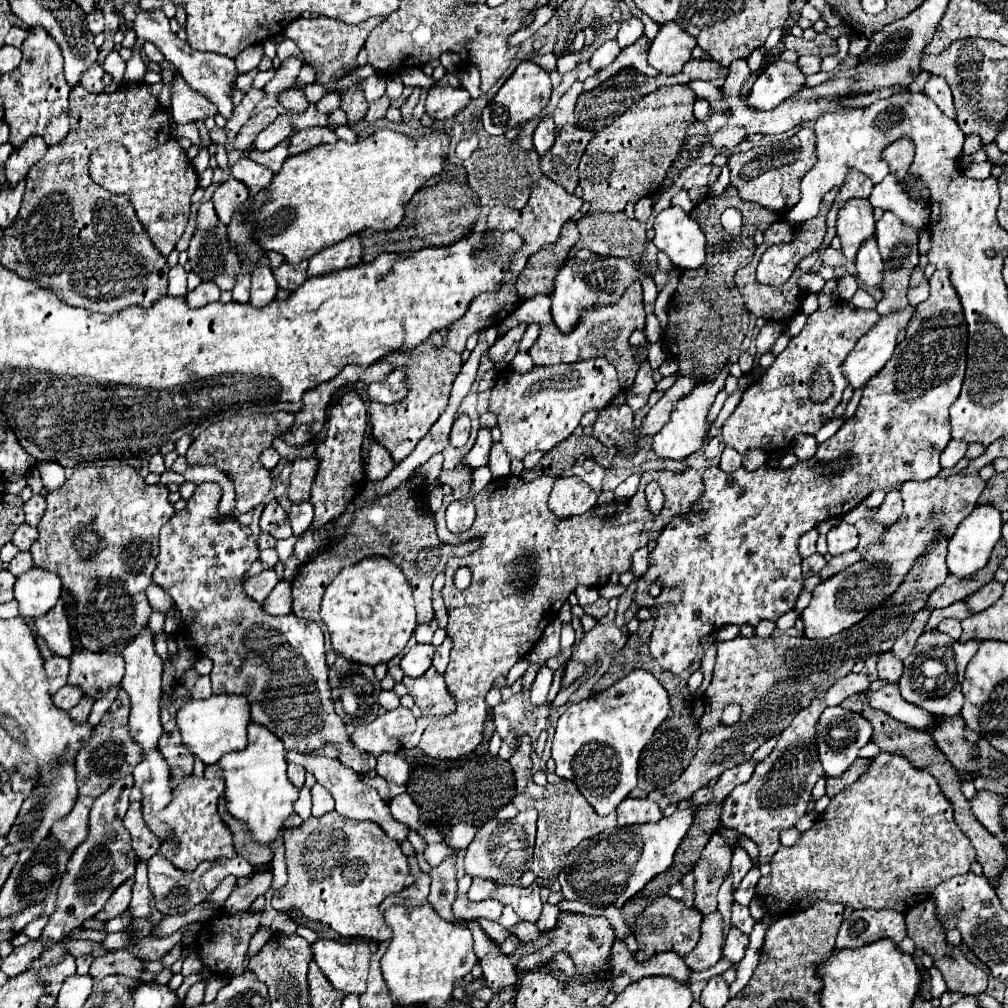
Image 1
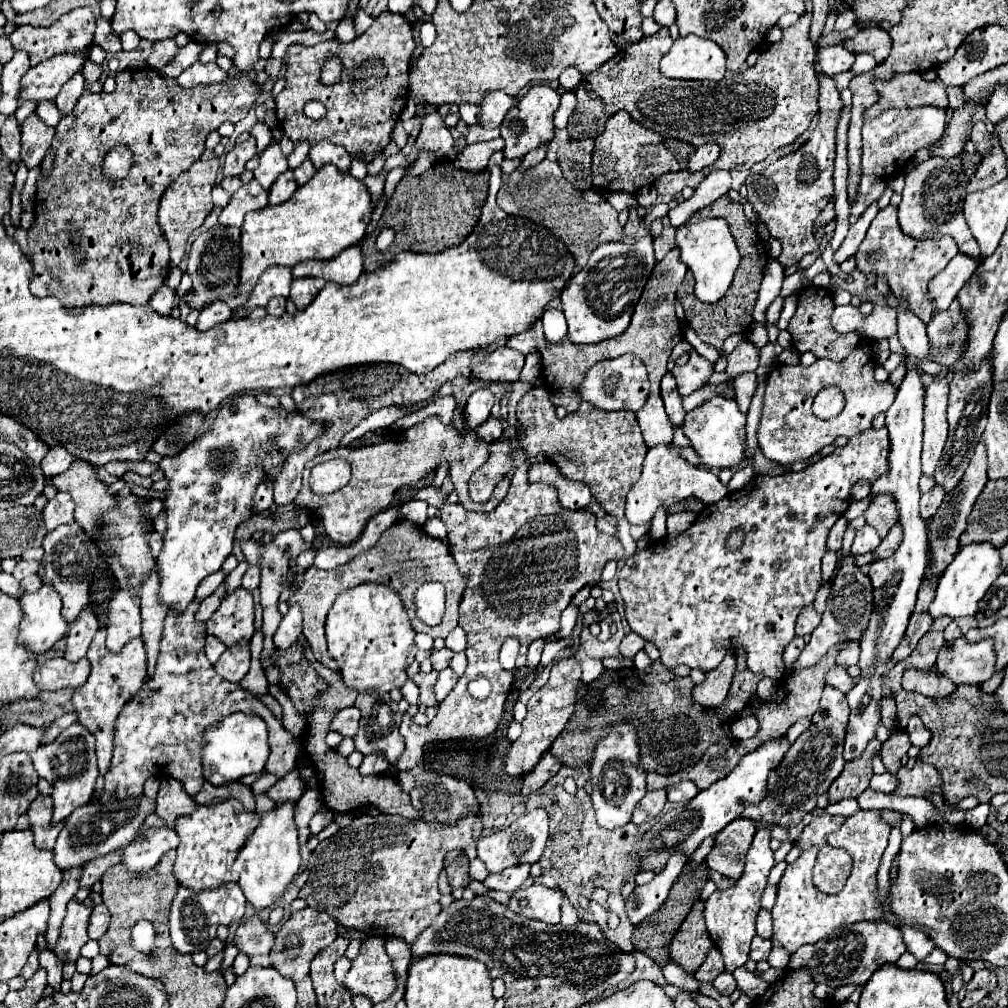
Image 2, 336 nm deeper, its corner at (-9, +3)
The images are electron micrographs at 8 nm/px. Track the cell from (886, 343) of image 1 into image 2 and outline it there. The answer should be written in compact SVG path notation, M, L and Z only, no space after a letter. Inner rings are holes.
M962 252L950 260L950 264L930 282L930 296L936 304L936 312L946 310L958 296L960 288L970 280L970 276L980 266L980 256L964 256Z

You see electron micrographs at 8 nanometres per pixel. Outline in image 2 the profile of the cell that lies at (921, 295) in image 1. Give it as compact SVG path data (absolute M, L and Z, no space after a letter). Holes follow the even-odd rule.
M886 206L878 212L870 230L856 252L856 268L864 274L874 272L876 276L886 276L890 284L890 294L898 300L904 300L916 316L928 326L934 316L934 304L928 298L930 280L946 268L946 264L958 254L958 246L954 238L932 238L932 240L914 240L906 236L898 226L898 212L894 206Z

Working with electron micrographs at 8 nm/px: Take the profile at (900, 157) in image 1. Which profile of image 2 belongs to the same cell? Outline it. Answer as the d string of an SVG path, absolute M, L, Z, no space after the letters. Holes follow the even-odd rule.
M974 102L974 104L962 104L956 112L954 112L954 118L950 122L950 126L946 128L944 132L944 138L942 138L942 144L934 148L934 156L942 156L942 158L952 158L952 156L958 156L962 150L964 150L964 144L966 144L966 132L970 128L970 120L976 112L976 108L982 106L980 102Z

